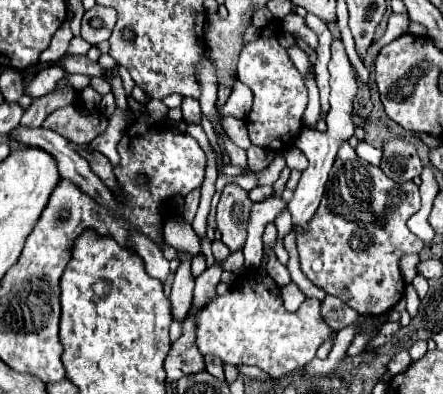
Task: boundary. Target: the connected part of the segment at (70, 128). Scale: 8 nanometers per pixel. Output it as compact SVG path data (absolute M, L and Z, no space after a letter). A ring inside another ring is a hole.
M69 105L63 109L53 111L45 123L45 127L49 127L51 131L61 133L61 137L85 145L89 141L93 141L99 133L105 131L107 127L107 119L101 117L99 113L87 113L85 109L77 107L77 105Z

